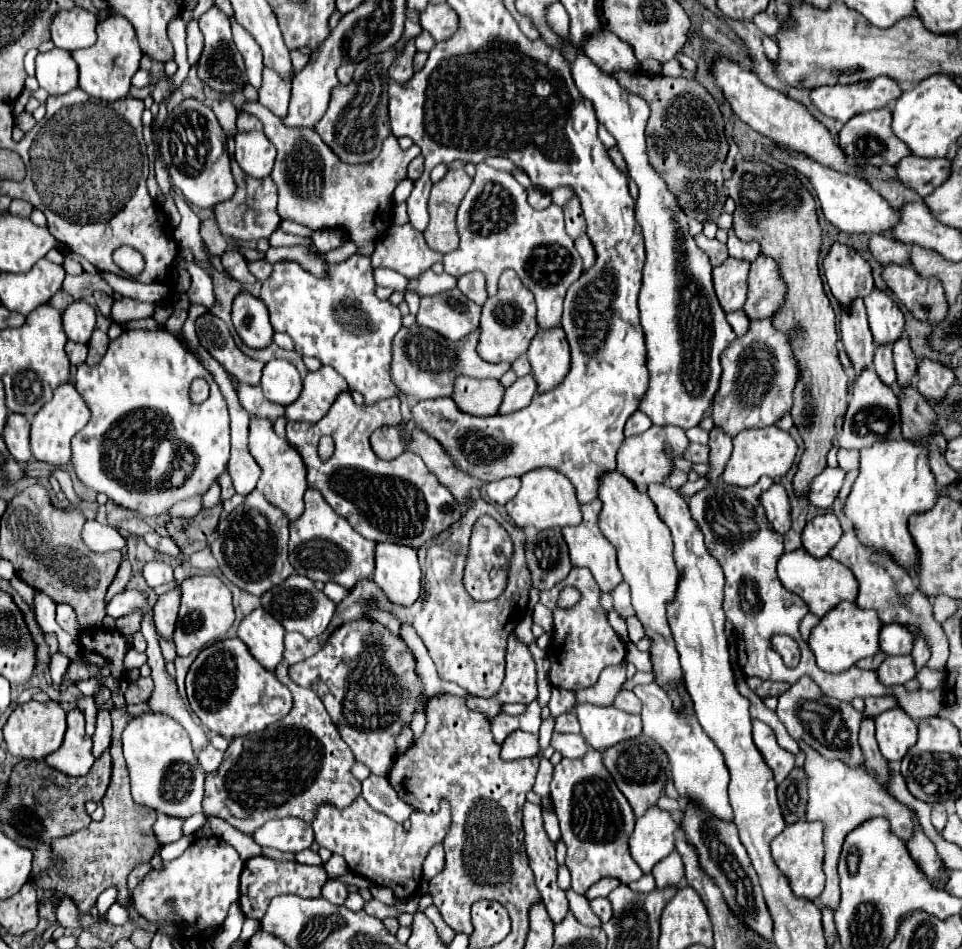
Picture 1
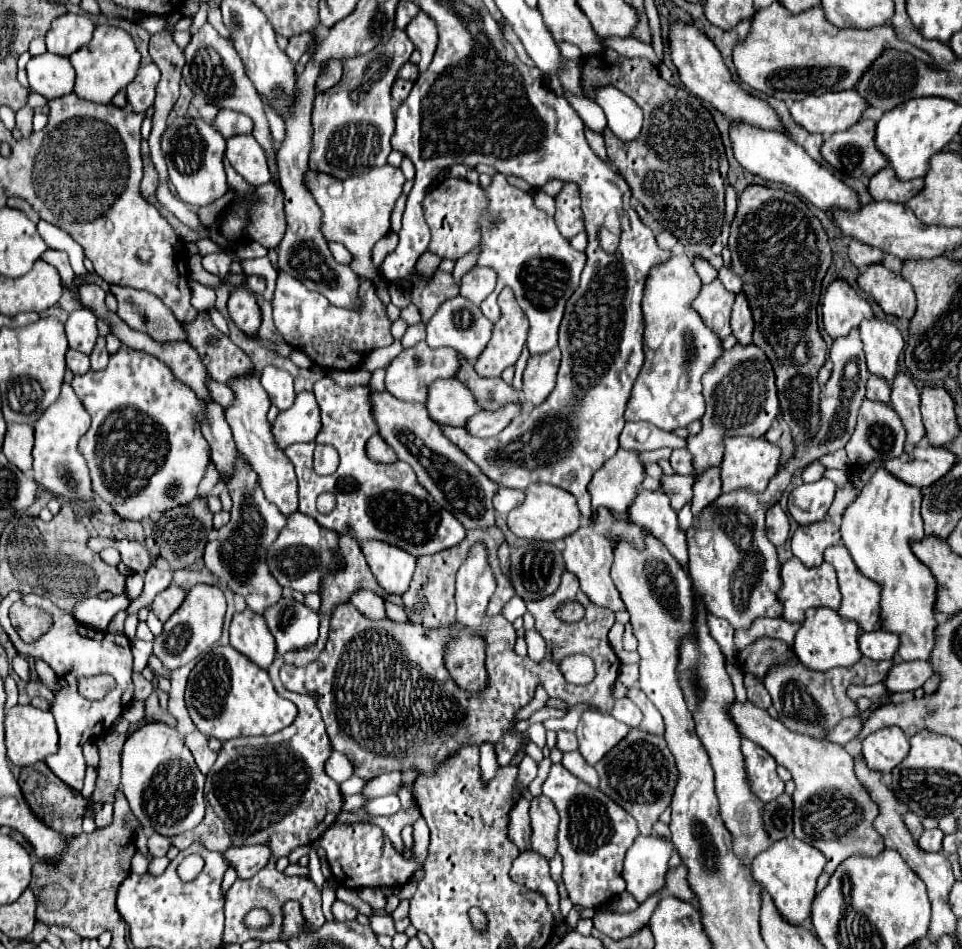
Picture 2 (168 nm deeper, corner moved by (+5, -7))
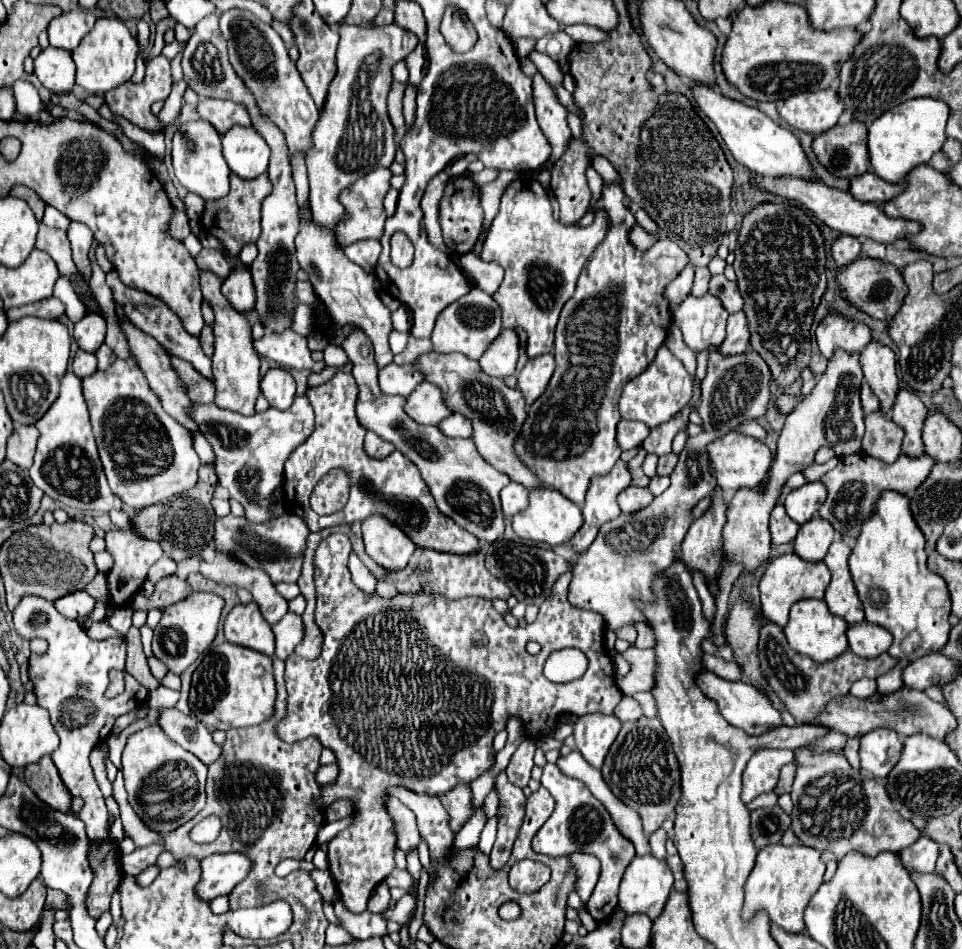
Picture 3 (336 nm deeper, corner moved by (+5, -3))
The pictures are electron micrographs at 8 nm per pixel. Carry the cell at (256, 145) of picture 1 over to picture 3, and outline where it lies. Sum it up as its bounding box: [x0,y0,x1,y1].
[223,125,269,179]

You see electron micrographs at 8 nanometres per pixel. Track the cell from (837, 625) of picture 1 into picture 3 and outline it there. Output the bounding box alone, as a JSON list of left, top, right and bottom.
[783,599,849,663]

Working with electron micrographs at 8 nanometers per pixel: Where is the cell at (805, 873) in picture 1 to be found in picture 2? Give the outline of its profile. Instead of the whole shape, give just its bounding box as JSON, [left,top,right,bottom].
[751,837,825,925]

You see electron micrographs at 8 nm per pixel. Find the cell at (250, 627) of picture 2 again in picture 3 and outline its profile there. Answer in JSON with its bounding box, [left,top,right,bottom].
[225,603,275,657]

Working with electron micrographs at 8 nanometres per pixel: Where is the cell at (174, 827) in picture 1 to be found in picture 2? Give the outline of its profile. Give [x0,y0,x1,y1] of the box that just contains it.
[147,833,171,857]

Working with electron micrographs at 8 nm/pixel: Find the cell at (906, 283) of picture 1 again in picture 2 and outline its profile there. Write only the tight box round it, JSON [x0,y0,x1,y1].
[857,263,915,319]

